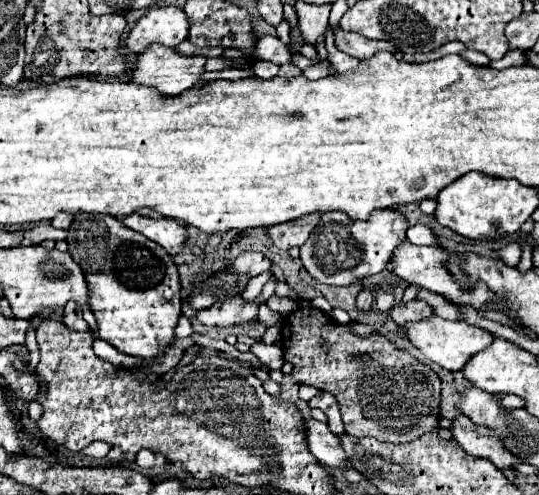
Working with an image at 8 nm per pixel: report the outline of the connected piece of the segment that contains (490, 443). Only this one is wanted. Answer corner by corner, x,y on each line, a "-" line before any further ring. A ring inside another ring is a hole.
457,415
453,421
455,421
455,427
451,429
453,437
469,455
489,459
499,469
515,469
515,465
523,463
509,449
505,449
503,439
497,435
497,431
473,425
471,419
465,415

